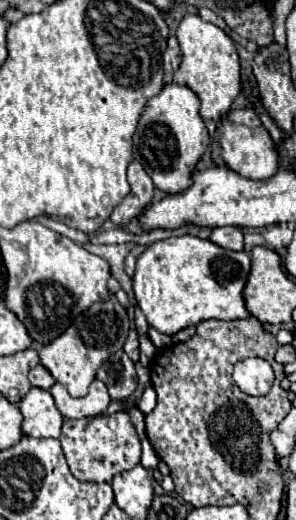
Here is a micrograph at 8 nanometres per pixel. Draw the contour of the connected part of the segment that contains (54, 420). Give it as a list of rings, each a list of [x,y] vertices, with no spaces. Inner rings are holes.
[[[31,388],[19,404],[23,414],[23,432],[33,438],[59,438],[63,416],[49,390]]]

